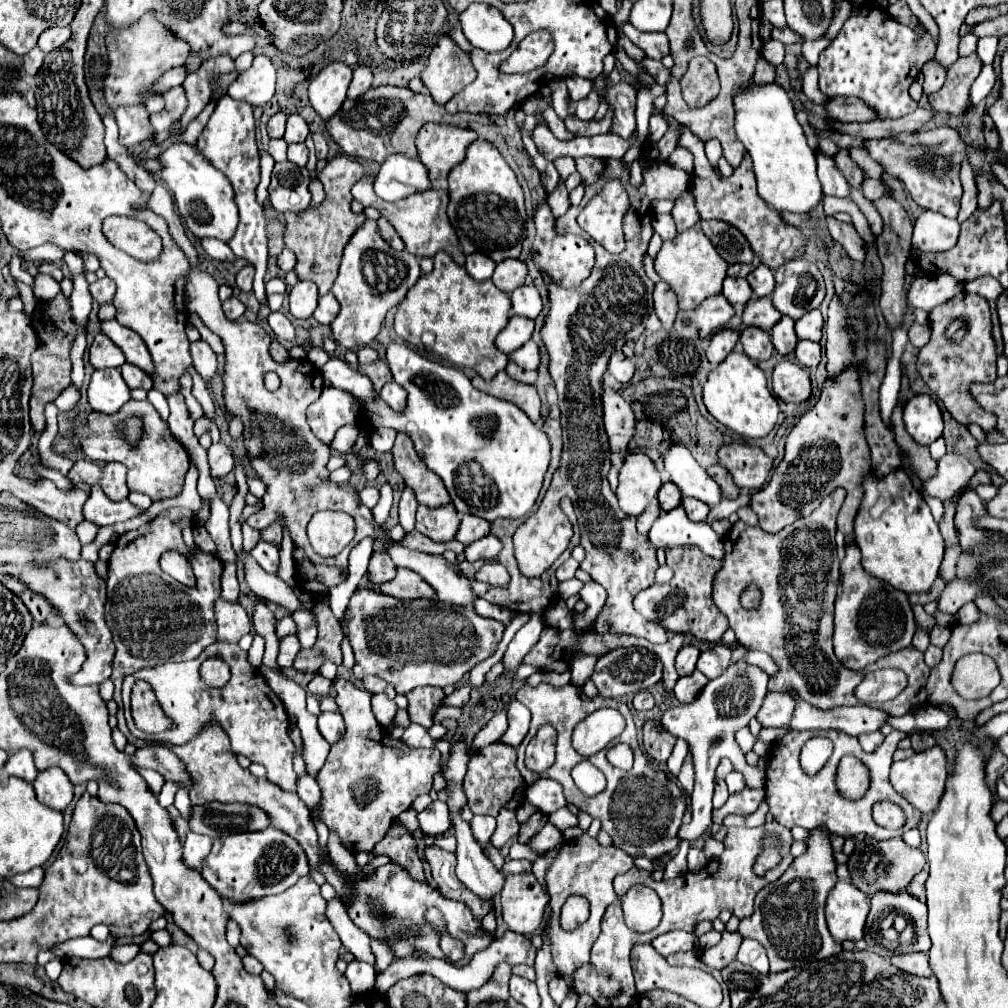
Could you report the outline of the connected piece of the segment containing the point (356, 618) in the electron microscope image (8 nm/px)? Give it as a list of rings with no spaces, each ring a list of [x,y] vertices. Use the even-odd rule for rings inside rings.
[[[359,590],[353,594],[349,608],[345,612],[345,626],[349,628],[349,642],[355,652],[355,677],[362,680],[365,676],[376,675],[393,684],[397,694],[407,694],[417,686],[445,688],[449,684],[457,684],[475,664],[479,664],[495,652],[505,628],[497,620],[479,616],[473,608],[459,608],[455,604],[447,604],[441,600],[395,602],[395,598],[377,594],[373,590]],[[397,656],[405,656],[405,664],[399,662]],[[451,668],[455,668],[455,682],[439,682],[439,678],[443,678],[445,672],[451,672]]]

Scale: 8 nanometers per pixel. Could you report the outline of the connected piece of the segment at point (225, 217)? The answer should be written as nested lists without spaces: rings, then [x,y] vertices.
[[[173,142],[159,154],[159,160],[163,166],[161,180],[169,186],[185,226],[197,238],[211,236],[223,242],[231,240],[231,234],[235,234],[237,228],[237,206],[233,200],[233,186],[227,176],[219,172],[213,164],[209,164],[209,160],[197,150],[195,144]]]

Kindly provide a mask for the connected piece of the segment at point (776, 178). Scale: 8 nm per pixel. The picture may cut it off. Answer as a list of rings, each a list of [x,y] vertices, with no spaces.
[[[777,84],[749,86],[747,92],[735,96],[737,116],[735,132],[753,158],[759,196],[777,212],[811,212],[823,198],[823,188],[817,178],[815,152],[807,144],[807,136],[795,118],[793,102]]]

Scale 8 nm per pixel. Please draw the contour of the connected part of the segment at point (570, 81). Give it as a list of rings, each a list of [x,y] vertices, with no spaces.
[[[579,76],[565,78],[565,84],[567,84],[569,96],[571,96],[573,102],[579,102],[581,98],[585,98],[593,90],[593,82],[591,80],[585,80],[585,78],[579,78]]]

